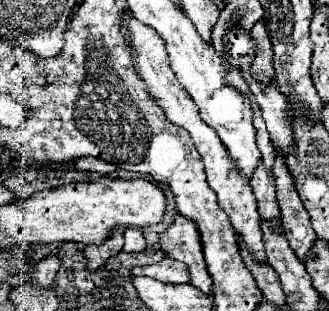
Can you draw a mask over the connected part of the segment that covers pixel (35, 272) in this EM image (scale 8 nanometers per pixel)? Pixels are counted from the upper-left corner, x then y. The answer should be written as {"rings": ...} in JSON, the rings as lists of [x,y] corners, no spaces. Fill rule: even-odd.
{"rings":[[[48,256],[48,258],[44,258],[32,266],[30,280],[36,282],[40,288],[50,288],[58,268],[60,268],[60,260],[56,256]]]}

